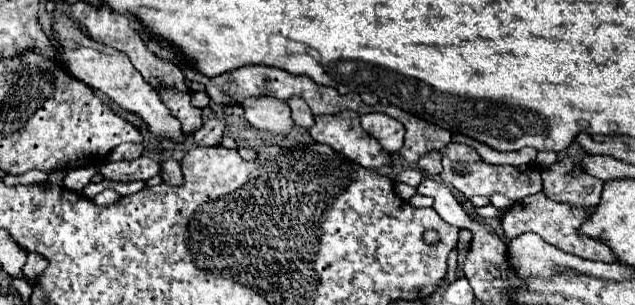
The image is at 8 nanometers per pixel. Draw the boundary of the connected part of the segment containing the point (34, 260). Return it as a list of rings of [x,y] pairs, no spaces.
[[[34,251],[28,253],[28,261],[26,261],[26,267],[24,267],[24,273],[28,275],[28,279],[34,279],[46,267],[48,267],[48,259],[46,257],[42,257],[40,253],[34,253]]]

